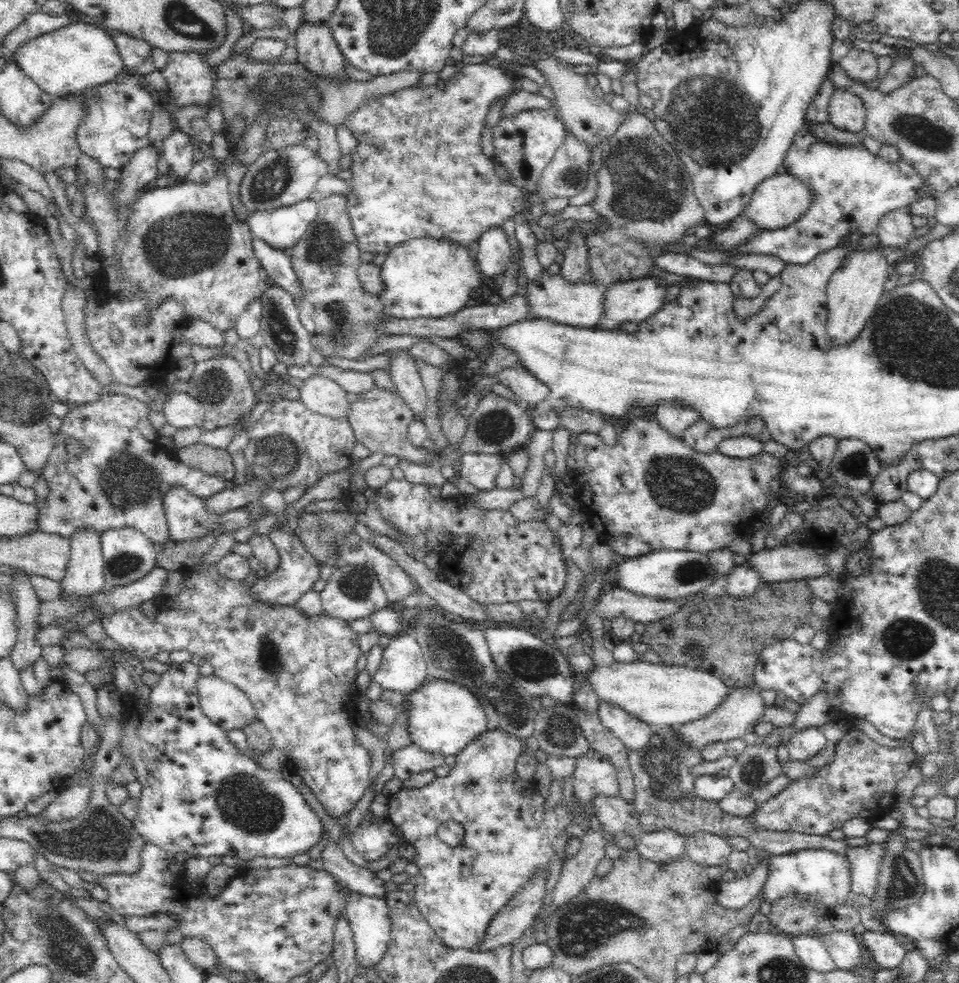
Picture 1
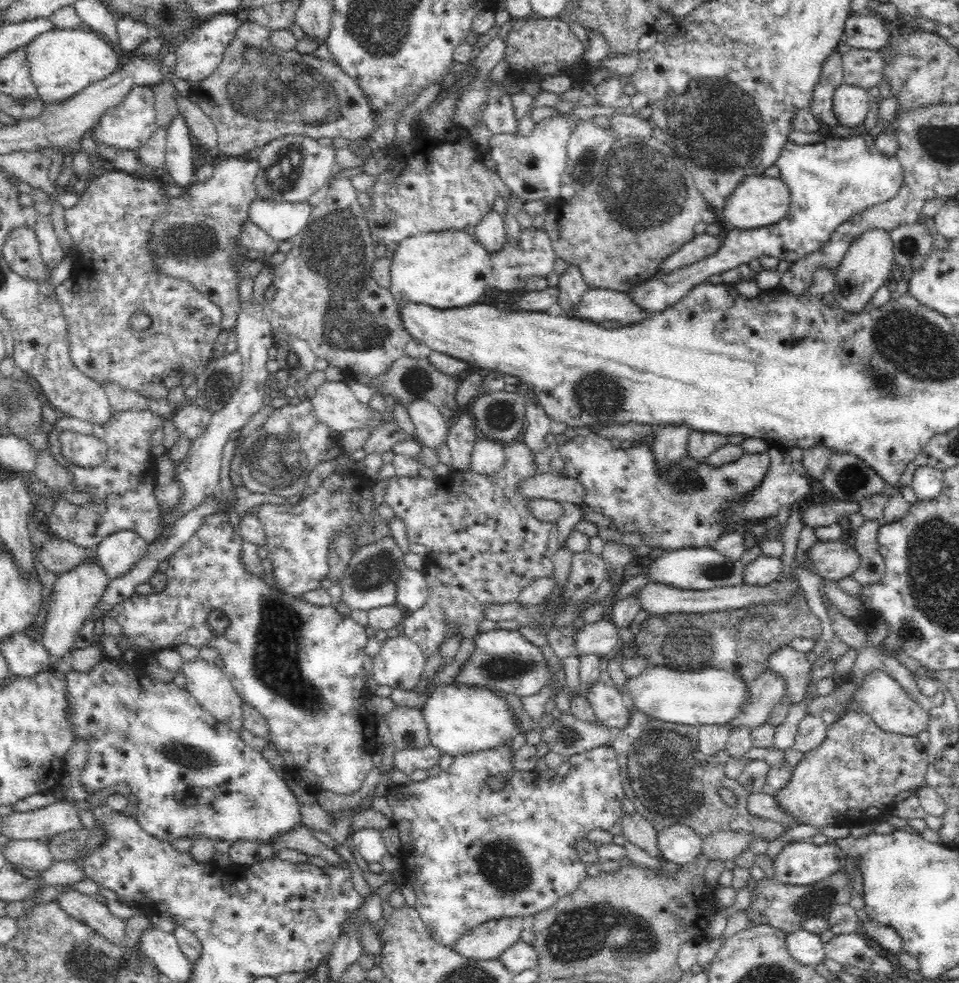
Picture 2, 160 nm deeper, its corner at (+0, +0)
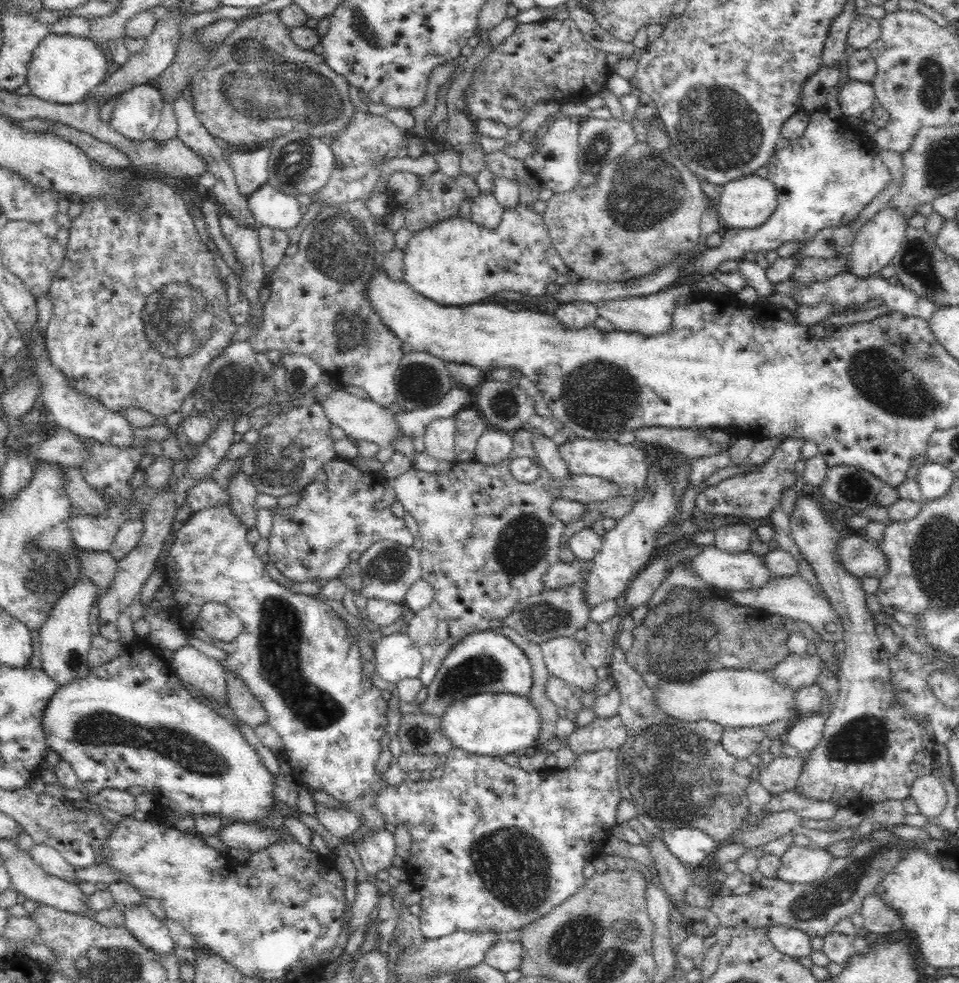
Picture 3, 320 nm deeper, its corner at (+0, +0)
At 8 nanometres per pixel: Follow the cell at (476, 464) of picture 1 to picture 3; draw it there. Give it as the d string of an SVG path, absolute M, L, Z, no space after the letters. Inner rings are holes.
M488 428L476 445L475 460L482 464L500 464L513 449L513 434Z

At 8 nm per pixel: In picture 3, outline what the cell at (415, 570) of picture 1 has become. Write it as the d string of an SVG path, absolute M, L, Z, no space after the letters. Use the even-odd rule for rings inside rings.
M582 577L574 584L563 586L558 590L544 590L540 594L518 601L514 610L502 622L511 630L518 632L520 637L538 645L551 639L573 638L575 632L586 627L590 616L588 601L584 599L582 589L584 582L586 579Z

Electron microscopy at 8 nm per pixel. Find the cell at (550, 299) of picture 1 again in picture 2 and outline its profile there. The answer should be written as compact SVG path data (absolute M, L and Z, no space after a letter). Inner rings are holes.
M589 288L582 296L580 306L575 308L575 316L593 323L615 320L625 326L642 322L652 314L634 303L630 292Z

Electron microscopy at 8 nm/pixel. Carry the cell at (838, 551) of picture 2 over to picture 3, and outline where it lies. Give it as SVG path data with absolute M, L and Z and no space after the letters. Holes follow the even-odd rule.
M861 536L844 537L838 545L839 559L844 568L857 578L880 578L887 573L889 564L886 555L872 543Z

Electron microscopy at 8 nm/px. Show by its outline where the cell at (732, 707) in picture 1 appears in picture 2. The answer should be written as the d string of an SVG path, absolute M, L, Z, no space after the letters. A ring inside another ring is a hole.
M766 670L749 684L752 689L750 690L750 704L746 704L746 710L742 712L740 718L736 718L727 726L730 729L736 726L756 728L767 723L769 713L780 704L788 688L788 681L770 670Z

